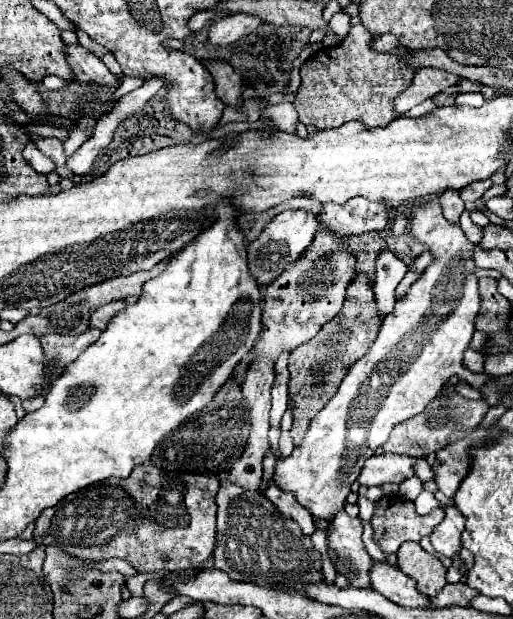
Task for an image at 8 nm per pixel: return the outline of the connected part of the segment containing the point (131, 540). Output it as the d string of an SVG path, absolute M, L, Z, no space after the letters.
M142 464L132 470L128 478L112 478L100 484L82 488L80 492L66 496L58 506L46 508L34 528L34 540L38 544L54 544L68 552L70 556L88 560L108 560L124 558L138 572L170 570L180 572L184 568L202 566L216 542L216 492L220 488L220 478L216 474L192 474L192 472L164 472L154 464Z

